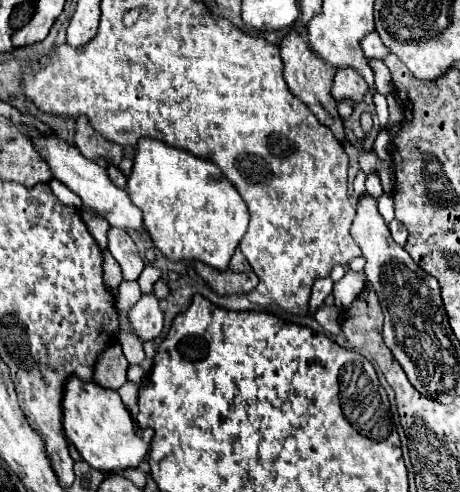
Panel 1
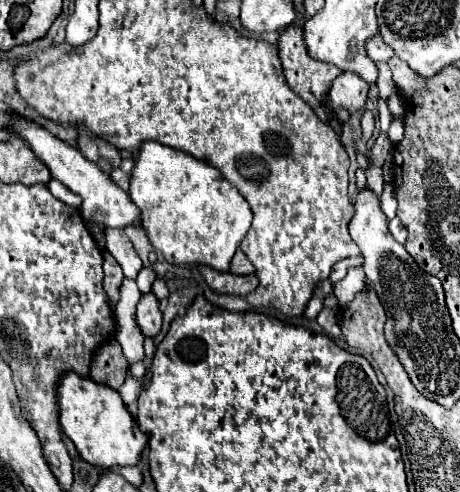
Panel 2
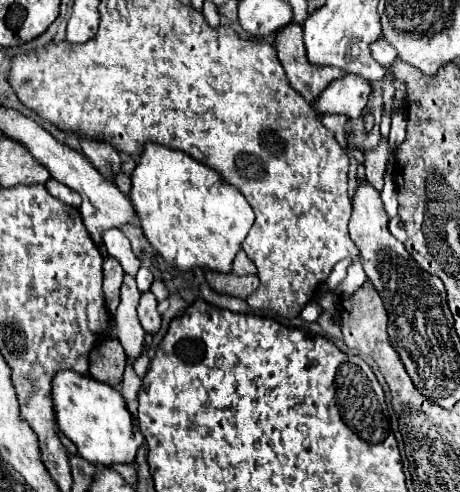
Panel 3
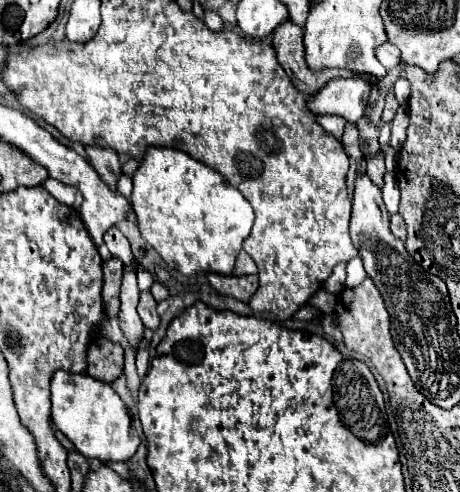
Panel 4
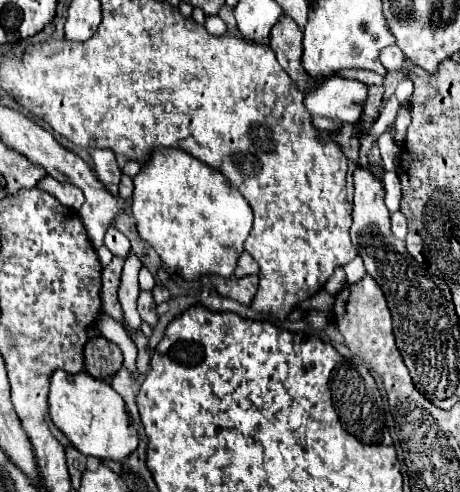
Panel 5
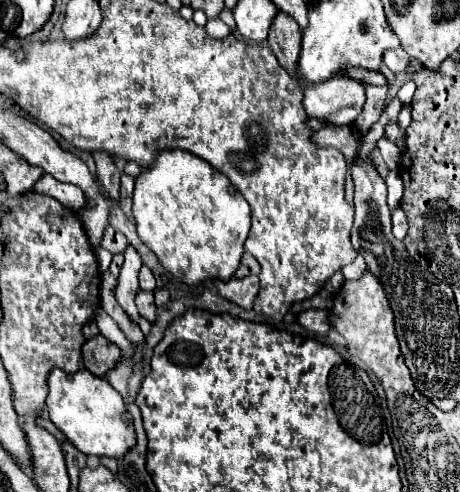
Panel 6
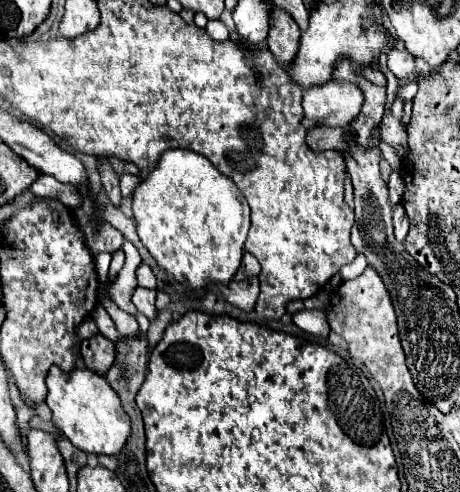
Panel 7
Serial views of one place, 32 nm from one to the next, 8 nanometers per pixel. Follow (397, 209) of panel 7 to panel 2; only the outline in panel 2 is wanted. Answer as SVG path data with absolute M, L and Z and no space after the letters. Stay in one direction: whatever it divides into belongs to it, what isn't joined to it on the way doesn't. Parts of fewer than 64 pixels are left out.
M394 217L388 224L389 231L392 232L392 236L400 242L400 244L404 244L406 242L408 232L404 227L404 224L400 222L398 217Z

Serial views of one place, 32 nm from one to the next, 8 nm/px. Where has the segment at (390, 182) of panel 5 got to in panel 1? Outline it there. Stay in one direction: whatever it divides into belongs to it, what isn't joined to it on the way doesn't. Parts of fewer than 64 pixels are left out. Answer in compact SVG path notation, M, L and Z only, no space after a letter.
M384 192L378 198L378 210L380 210L380 214L384 216L386 222L392 222L394 220L394 198L392 198L390 192Z

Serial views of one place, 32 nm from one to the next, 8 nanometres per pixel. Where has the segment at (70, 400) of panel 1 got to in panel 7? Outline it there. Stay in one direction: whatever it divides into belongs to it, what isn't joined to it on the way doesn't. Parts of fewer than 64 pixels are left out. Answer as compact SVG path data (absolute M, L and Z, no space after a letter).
M52 366L46 378L46 386L46 404L52 410L52 422L76 448L108 456L120 452L124 440L128 438L130 424L126 412L122 410L120 398L108 386L104 376L90 372L88 368L74 368L66 374L58 366Z

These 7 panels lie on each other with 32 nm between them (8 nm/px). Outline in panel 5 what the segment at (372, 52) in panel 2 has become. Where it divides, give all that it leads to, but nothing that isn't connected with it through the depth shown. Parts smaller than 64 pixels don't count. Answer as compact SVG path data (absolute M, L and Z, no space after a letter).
M398 46L384 48L384 52L380 52L380 60L382 60L384 68L390 72L400 72L406 66L406 56Z

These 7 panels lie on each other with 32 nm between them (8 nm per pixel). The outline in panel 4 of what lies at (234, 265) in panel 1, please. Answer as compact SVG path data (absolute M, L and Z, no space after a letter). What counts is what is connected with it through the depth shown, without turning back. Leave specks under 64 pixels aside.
M242 250L236 258L236 268L234 268L234 274L236 276L242 276L242 274L256 274L258 272L258 266L256 262Z

